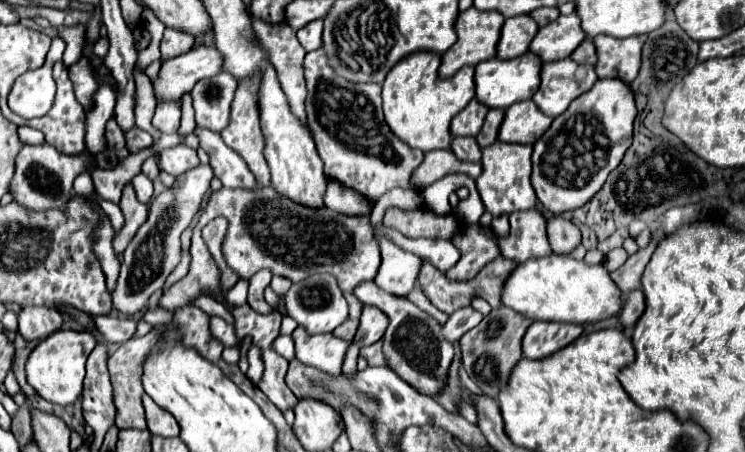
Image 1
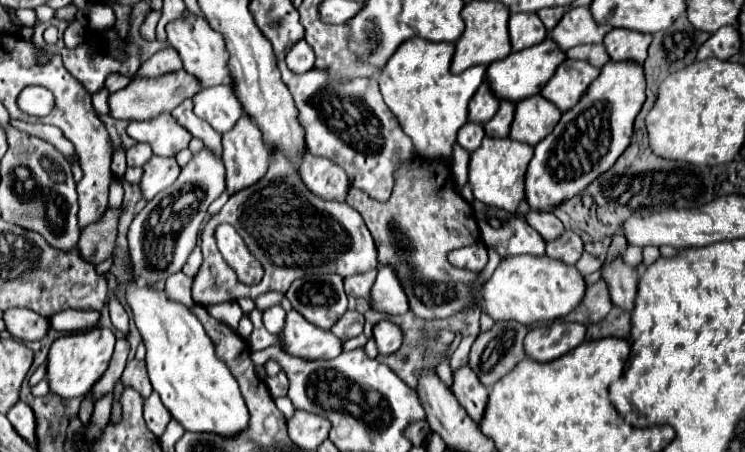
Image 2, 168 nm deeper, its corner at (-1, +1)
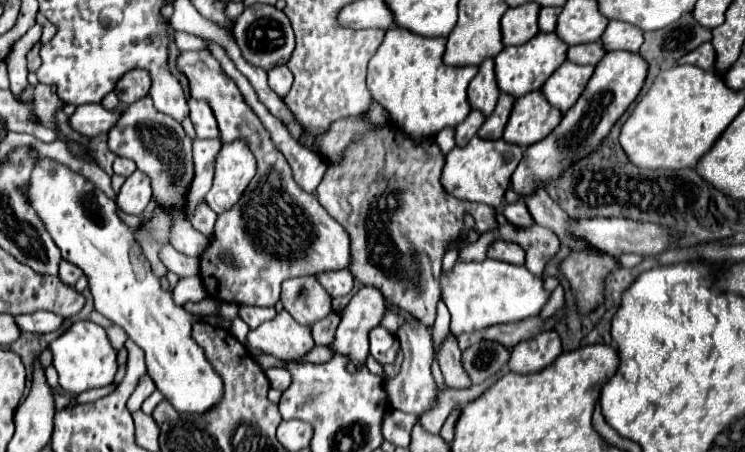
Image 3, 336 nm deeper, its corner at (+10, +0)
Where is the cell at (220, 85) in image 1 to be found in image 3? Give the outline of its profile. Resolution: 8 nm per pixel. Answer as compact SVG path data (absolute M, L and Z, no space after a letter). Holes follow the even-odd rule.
M188 98L188 106L190 106L190 120L196 128L196 136L198 138L220 138L220 130L216 130L216 118L208 102Z

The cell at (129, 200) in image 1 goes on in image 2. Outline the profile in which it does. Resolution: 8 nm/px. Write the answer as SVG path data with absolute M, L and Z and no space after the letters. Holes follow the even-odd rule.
M111 209L105 213L99 225L83 227L77 245L79 257L93 265L99 265L101 261L109 259L115 249L117 223L119 223L119 209Z

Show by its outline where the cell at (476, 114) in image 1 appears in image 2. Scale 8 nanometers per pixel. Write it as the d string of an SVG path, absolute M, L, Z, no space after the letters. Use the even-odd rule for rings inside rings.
M483 81L473 99L469 101L469 121L475 123L487 123L499 109L499 97L491 91L489 83Z

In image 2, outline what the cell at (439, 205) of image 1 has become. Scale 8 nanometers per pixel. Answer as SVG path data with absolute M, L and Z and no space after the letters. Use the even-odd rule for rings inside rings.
M411 37L397 47L379 75L379 89L385 105L395 113L417 153L427 159L443 157L451 161L451 145L457 139L457 131L467 123L469 99L483 83L487 71L487 65L475 65L453 75L449 71L451 57L453 43L433 43L421 37Z

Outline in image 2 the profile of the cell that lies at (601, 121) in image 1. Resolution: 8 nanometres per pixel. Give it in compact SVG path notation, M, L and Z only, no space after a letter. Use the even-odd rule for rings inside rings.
M609 61L579 105L563 113L555 129L543 143L535 145L535 155L527 167L525 199L531 209L551 211L563 201L587 189L587 185L605 173L631 141L633 121L645 103L645 73L635 61Z

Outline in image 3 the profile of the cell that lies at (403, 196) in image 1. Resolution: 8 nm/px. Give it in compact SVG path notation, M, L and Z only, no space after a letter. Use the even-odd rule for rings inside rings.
M362 286L342 310L342 322L336 330L332 350L350 358L348 368L356 370L368 356L368 332L380 324L388 304L380 290L374 286Z

